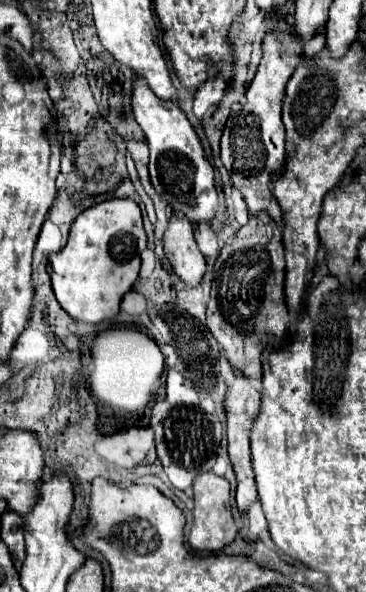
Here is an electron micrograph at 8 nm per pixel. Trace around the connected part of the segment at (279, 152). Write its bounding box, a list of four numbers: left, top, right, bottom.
[221,22,301,226]

